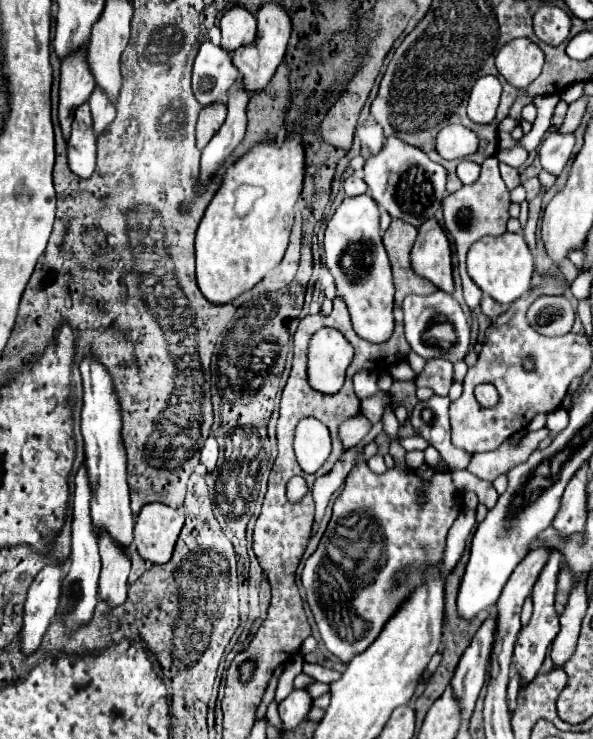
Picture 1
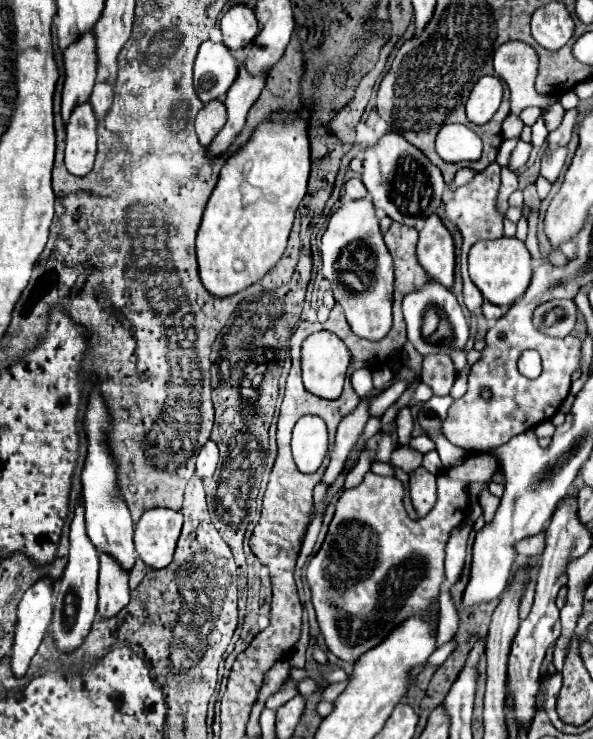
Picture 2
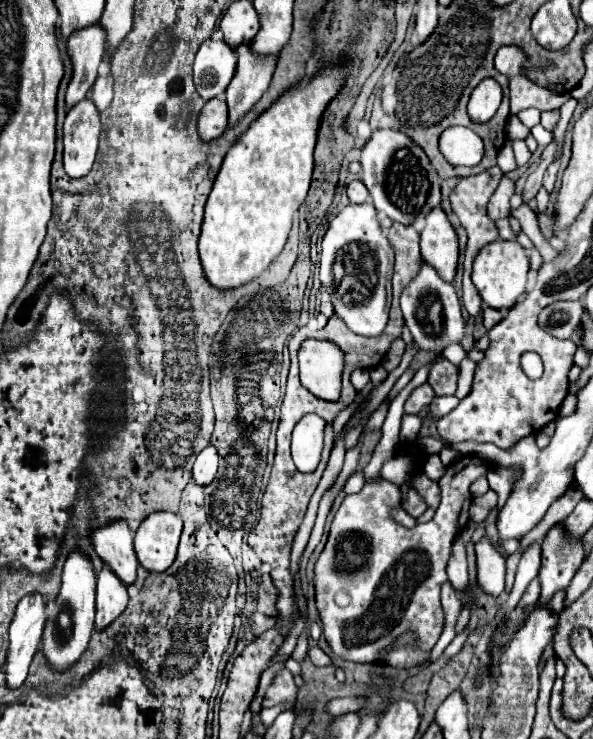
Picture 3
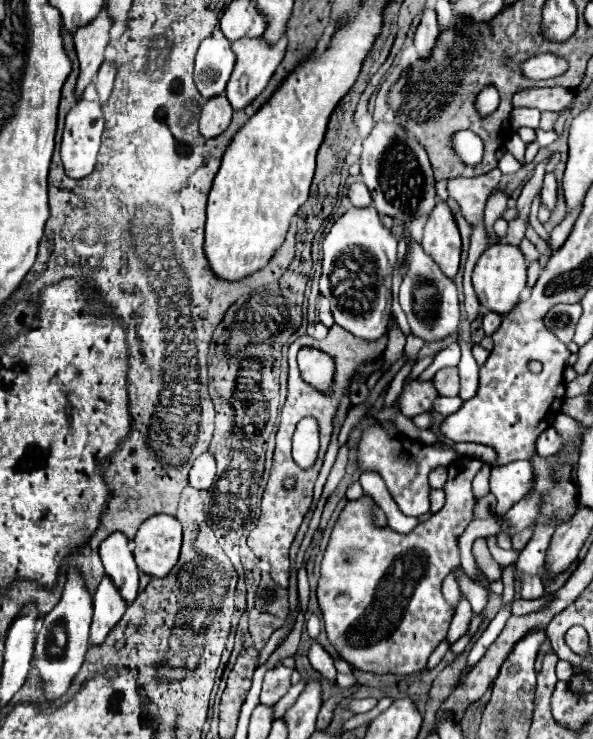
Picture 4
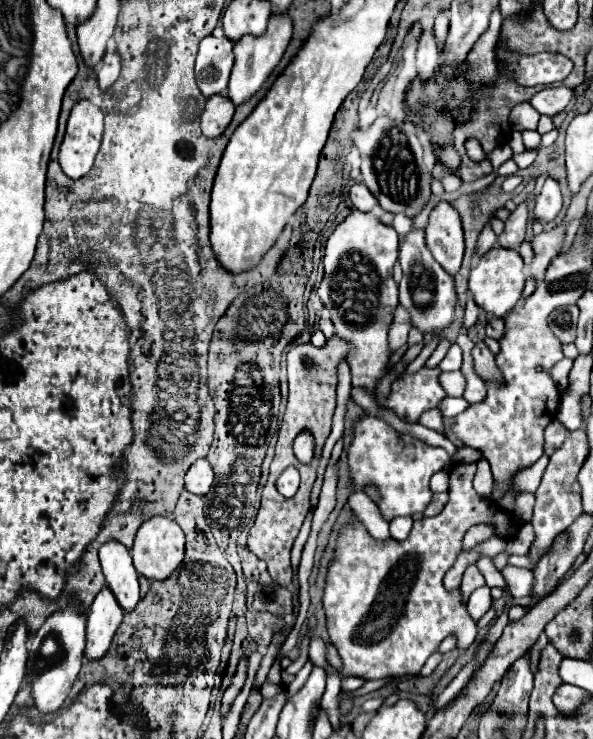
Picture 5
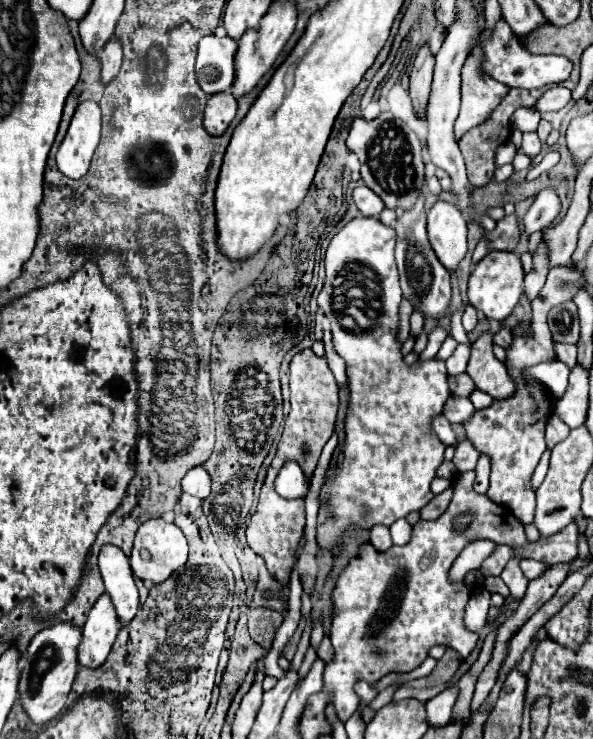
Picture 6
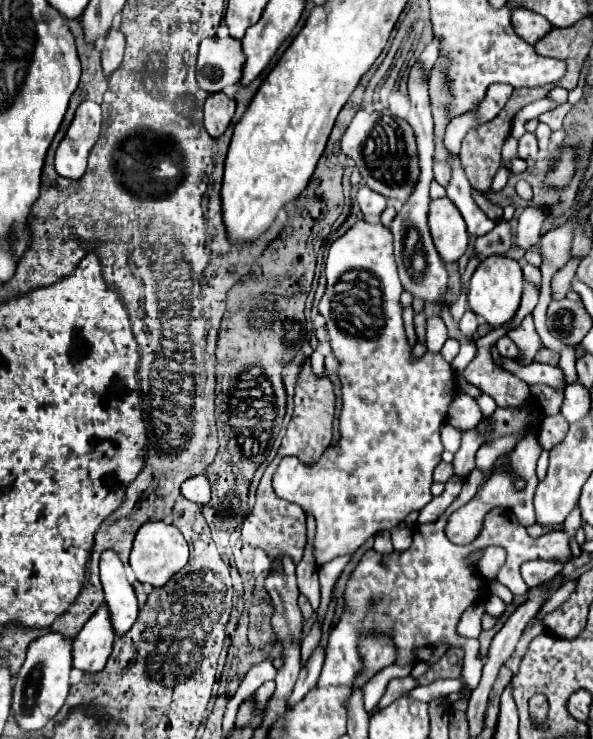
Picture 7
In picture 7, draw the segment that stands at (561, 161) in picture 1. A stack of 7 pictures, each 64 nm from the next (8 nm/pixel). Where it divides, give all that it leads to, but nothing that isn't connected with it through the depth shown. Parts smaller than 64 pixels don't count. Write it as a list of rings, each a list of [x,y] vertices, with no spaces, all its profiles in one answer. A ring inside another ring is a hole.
[[[526,208],[520,218],[518,218],[518,226],[514,232],[514,244],[522,250],[528,250],[530,246],[536,246],[540,242],[542,236],[542,224],[546,220],[546,212],[542,212],[540,208]]]

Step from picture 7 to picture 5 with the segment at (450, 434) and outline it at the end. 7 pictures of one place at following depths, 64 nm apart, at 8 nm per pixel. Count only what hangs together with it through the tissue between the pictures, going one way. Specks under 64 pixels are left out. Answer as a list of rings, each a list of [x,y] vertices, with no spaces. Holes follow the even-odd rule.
[[[436,408],[436,410],[432,410],[432,412],[426,412],[426,416],[424,418],[420,418],[420,424],[422,426],[426,426],[426,428],[430,428],[430,430],[436,430],[436,432],[440,432],[440,434],[444,434],[446,436],[446,428],[444,428],[444,418],[442,418],[442,412]]]

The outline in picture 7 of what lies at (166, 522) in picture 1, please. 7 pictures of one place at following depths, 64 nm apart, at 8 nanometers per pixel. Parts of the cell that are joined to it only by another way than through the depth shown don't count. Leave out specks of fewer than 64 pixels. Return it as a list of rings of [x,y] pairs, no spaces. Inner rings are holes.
[[[148,522],[144,524],[134,538],[130,552],[130,566],[142,584],[152,584],[154,588],[164,586],[176,572],[180,572],[188,562],[188,544],[180,530],[166,522]]]

